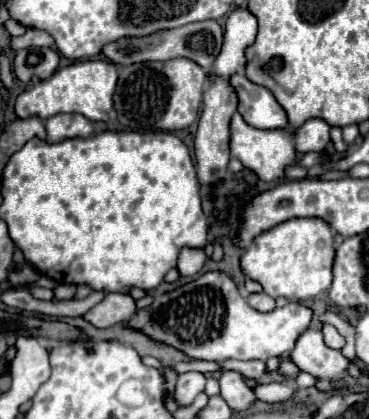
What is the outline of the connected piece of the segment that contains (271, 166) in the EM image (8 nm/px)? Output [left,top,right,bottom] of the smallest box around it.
[229,112,295,182]

